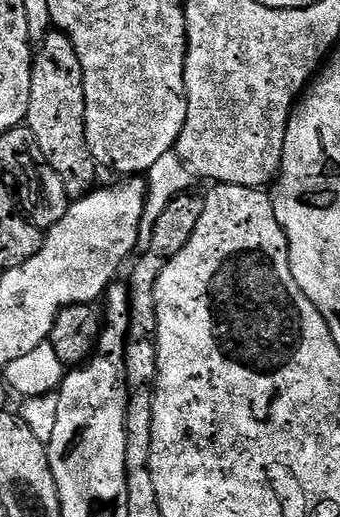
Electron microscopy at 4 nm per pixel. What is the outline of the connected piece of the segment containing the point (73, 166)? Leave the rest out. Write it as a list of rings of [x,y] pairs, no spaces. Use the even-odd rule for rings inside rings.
[[[58,29],[48,31],[47,36],[38,40],[33,52],[32,88],[29,92],[29,109],[25,126],[33,129],[33,137],[41,153],[47,158],[49,165],[53,165],[53,173],[61,177],[68,200],[82,199],[96,186],[97,164],[95,158],[89,153],[89,145],[85,137],[85,89],[81,57],[77,57],[77,49],[73,49],[73,41],[70,37]]]

